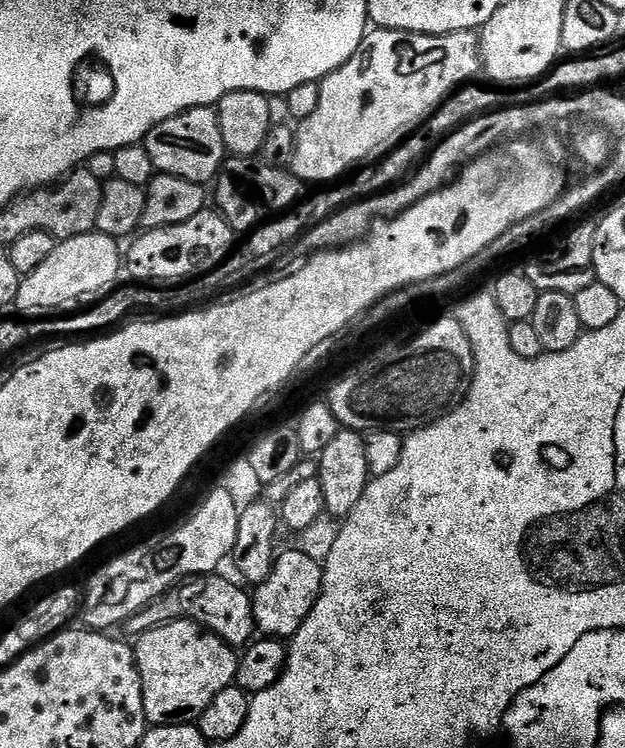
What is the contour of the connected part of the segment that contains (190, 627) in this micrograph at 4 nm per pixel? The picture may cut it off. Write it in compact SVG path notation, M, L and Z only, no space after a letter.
M195 618L158 626L139 636L134 647L142 678L144 719L149 725L196 724L217 694L236 683L240 665L237 649Z

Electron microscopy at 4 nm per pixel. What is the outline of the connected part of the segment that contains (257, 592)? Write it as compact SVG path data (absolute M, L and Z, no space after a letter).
M281 551L276 557L270 578L255 585L251 593L257 629L268 638L291 638L302 622L306 622L310 610L314 610L323 580L324 570L319 559L316 561L304 552Z

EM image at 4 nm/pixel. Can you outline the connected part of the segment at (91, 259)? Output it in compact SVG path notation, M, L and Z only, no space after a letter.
M97 231L59 241L54 254L50 254L42 266L21 279L15 307L24 312L32 312L28 314L36 314L39 308L64 308L87 296L99 297L115 289L120 272L122 276L122 248L116 244L119 244L117 237Z

